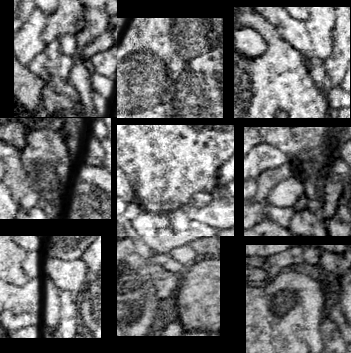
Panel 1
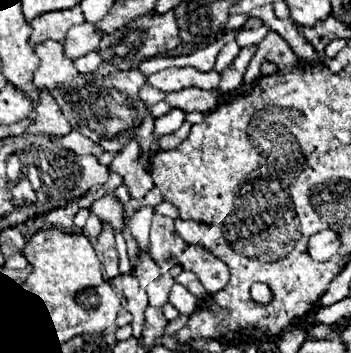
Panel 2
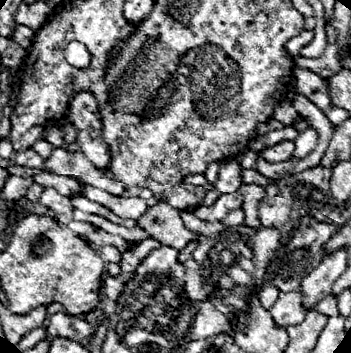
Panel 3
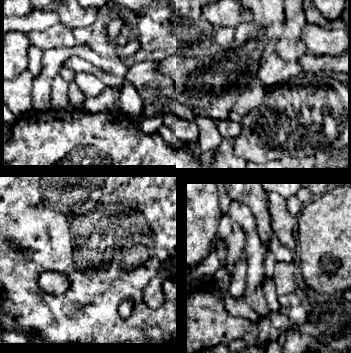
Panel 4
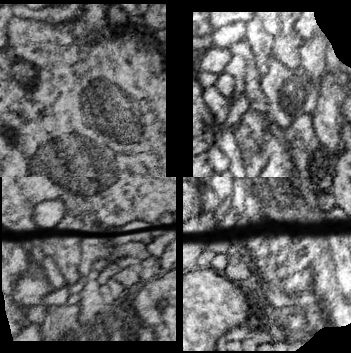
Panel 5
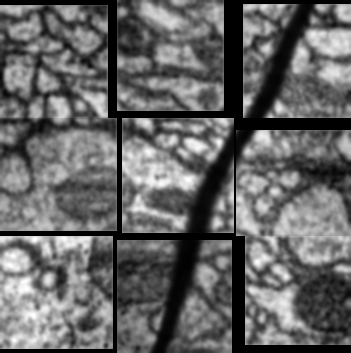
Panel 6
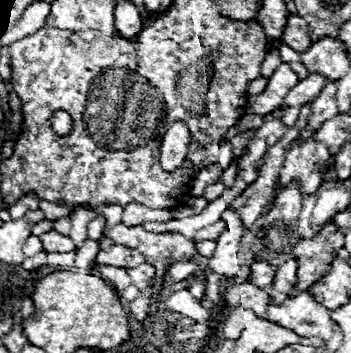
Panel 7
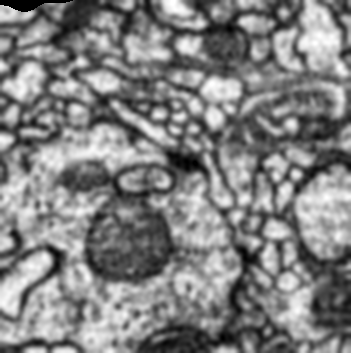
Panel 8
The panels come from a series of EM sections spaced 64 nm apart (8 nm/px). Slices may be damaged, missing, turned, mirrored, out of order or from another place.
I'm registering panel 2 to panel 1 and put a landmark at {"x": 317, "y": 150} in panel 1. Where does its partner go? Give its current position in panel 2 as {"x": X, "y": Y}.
{"x": 231, "y": 322}

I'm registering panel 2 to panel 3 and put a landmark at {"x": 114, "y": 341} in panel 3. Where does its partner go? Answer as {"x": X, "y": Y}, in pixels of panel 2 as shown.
{"x": 8, "y": 206}

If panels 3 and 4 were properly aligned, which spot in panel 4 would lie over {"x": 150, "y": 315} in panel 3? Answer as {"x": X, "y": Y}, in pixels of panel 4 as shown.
{"x": 304, "y": 120}

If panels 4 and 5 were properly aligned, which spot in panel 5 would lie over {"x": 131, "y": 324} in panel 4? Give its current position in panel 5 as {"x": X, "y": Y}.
{"x": 15, "y": 207}

